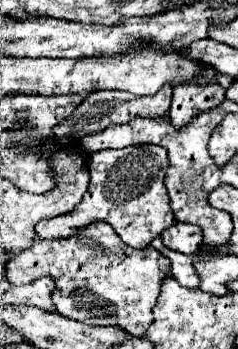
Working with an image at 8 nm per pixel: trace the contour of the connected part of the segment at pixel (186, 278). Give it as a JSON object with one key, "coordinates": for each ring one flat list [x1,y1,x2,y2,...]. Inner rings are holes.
{"coordinates":[[158,238,158,240,154,240,154,244,152,244,156,250,160,248,162,252,166,252,166,256,170,258,170,270,172,270,172,276,182,284,182,286,186,286,186,288,198,288,198,276,196,276,196,272,194,272,194,266,192,266,192,262,194,262,194,258,192,256,186,256,186,254,178,254,178,252,174,252,174,250,168,250,166,246,162,246,162,240]]}

